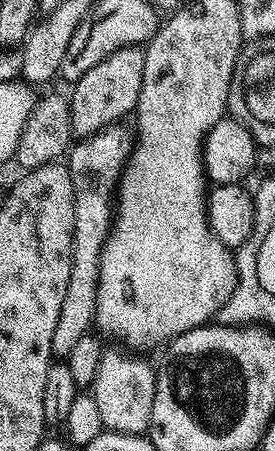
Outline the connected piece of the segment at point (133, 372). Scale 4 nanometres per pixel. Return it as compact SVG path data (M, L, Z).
M105 350L90 393L97 402L103 425L107 430L122 432L123 435L145 434L148 430L150 413L153 412L157 372L144 357L120 351Z

